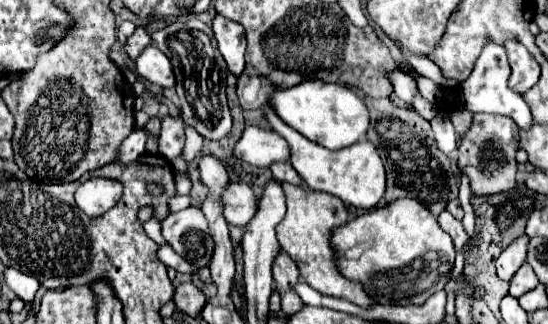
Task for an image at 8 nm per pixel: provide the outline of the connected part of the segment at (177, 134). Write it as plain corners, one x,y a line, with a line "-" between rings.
178,113
178,117
172,117
168,115
164,121
162,121
162,133
160,133
160,145
158,145
158,153
162,157
166,157
168,161
172,161
176,155
182,153
184,149
184,129
186,129
186,123
182,119
182,113

